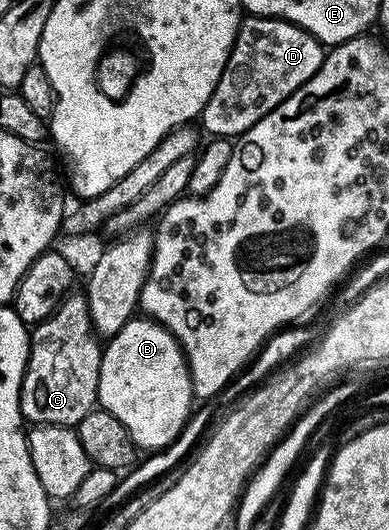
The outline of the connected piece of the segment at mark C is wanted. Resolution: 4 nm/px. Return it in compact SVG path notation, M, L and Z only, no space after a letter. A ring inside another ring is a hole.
M70 292L50 317L31 329L29 362L21 384L21 416L33 425L76 427L98 404L103 345L89 314L88 296L77 292Z

